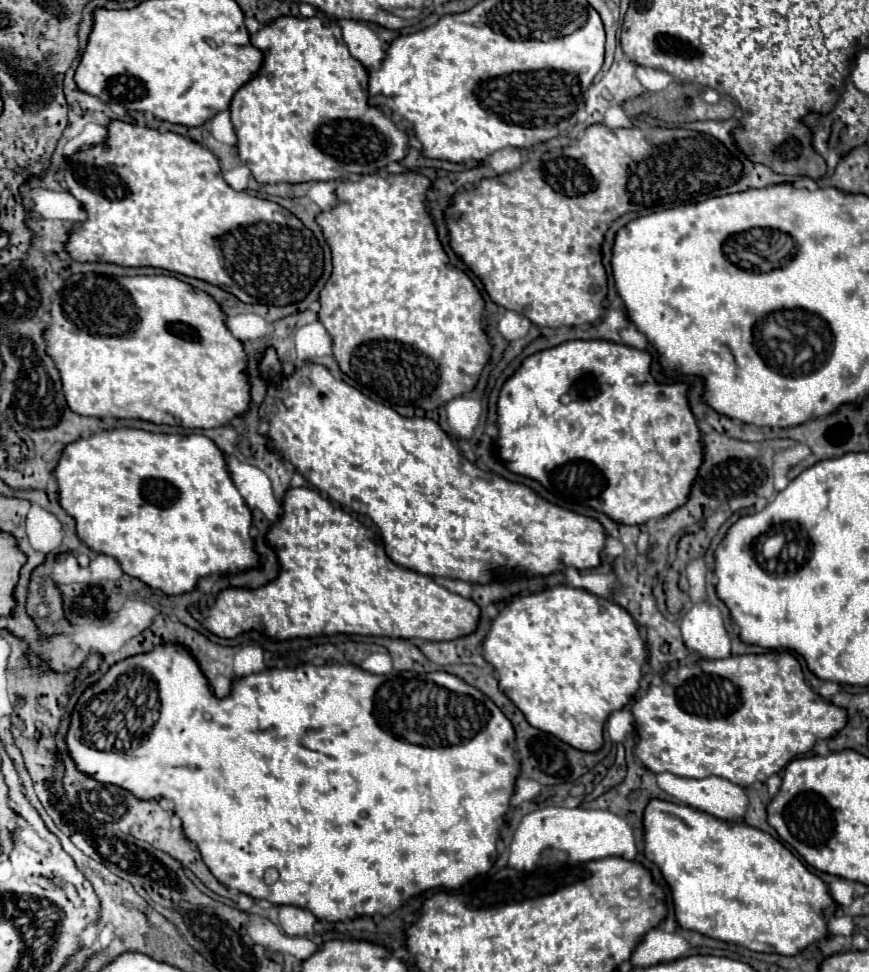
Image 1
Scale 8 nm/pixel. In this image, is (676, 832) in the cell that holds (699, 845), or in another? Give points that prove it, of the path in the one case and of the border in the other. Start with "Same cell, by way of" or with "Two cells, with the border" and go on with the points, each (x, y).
Same cell, by way of (687, 840)

